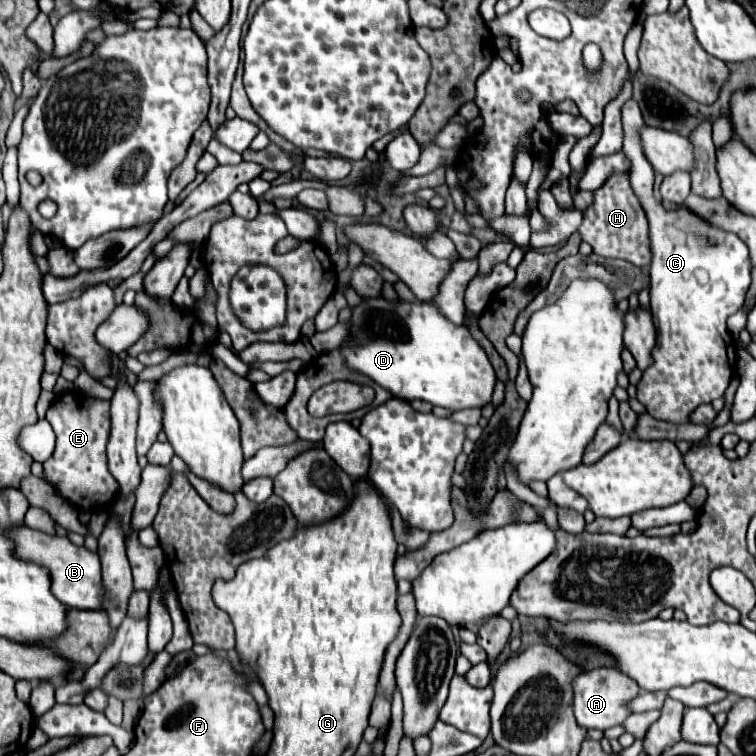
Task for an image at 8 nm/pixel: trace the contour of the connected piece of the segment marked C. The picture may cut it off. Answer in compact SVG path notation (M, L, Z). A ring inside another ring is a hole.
M629 98L623 108L623 154L629 158L629 182L633 192L637 194L647 220L649 220L649 240L651 240L651 266L649 266L649 292L651 292L651 314L653 324L657 330L657 344L653 348L653 366L643 372L643 378L637 384L637 400L647 408L647 412L665 422L687 422L689 414L699 404L709 404L715 398L721 398L729 386L733 376L735 358L737 358L737 344L733 336L727 332L725 320L741 308L745 302L745 294L751 286L751 258L749 248L737 234L729 234L697 214L689 212L685 204L677 206L675 210L667 210L661 200L653 198L653 182L655 170L645 158L641 146L641 128L645 126L641 118L641 108L633 98Z

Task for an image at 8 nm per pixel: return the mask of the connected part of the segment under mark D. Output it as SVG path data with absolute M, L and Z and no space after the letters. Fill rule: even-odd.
M367 296L367 298L361 298L361 302L357 306L351 306L351 318L347 320L347 326L349 326L349 334L343 338L341 348L339 348L345 366L351 372L357 372L357 374L363 374L363 376L371 378L373 382L377 382L379 386L389 390L393 396L403 398L403 400L425 400L425 402L431 402L435 406L443 406L443 408L451 408L451 410L483 408L491 400L493 386L495 386L495 372L493 372L493 366L491 366L487 354L485 352L465 352L465 338L453 338L453 322L447 320L431 300L403 300L403 298L397 298L395 302L389 302L385 296Z

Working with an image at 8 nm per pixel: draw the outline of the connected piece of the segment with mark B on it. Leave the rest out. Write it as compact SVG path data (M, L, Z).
M21 526L15 530L15 534L9 538L17 544L17 556L43 564L51 572L51 592L55 598L69 608L101 608L105 602L105 586L103 586L103 576L101 576L101 564L99 564L99 554L87 550L85 546L75 546L67 538L59 536L47 536L37 530L29 530L27 526Z

